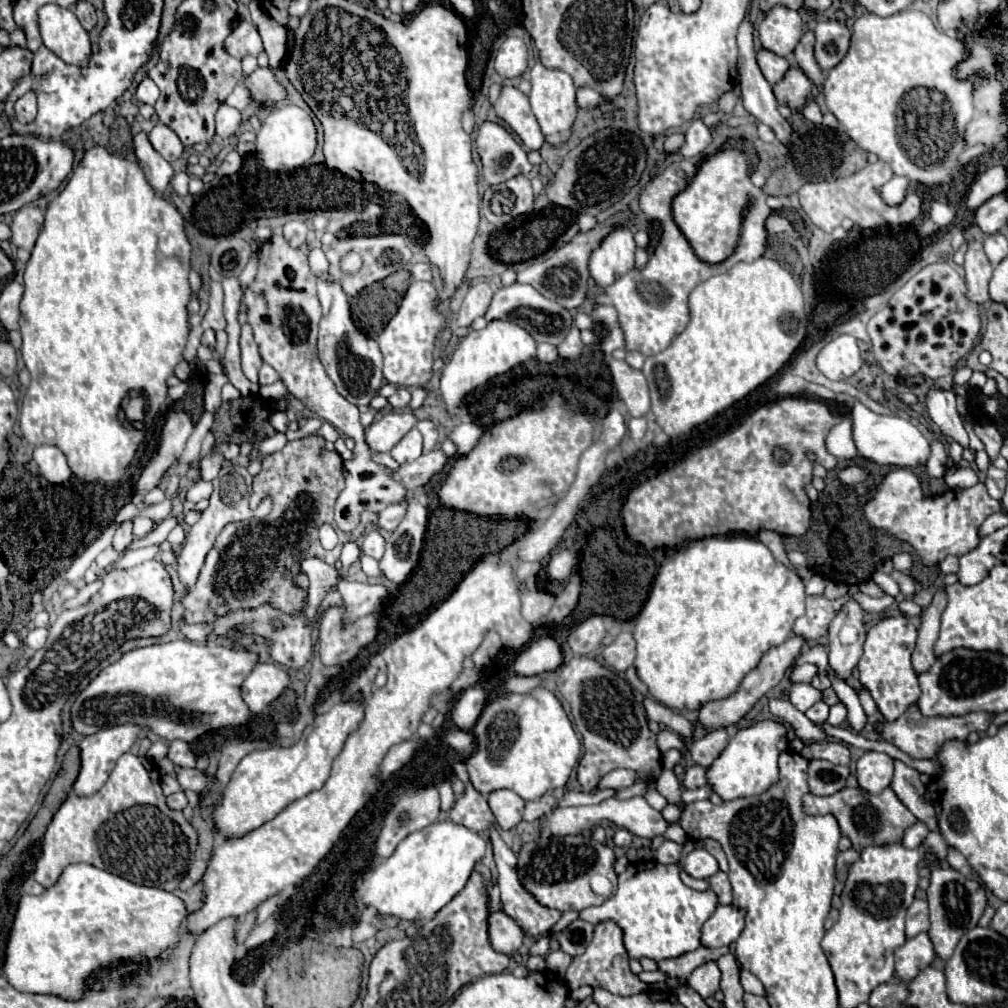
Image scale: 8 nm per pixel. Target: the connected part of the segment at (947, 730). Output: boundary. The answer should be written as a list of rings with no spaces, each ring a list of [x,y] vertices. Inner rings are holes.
[[[913,704],[909,706],[909,710],[905,710],[905,714],[901,714],[901,718],[893,722],[885,722],[885,720],[879,722],[879,734],[883,740],[895,744],[897,748],[901,748],[913,758],[933,758],[945,740],[951,740],[951,738],[965,740],[971,730],[975,732],[987,730],[989,718],[991,718],[989,712],[969,712],[963,716],[923,716],[919,706]]]

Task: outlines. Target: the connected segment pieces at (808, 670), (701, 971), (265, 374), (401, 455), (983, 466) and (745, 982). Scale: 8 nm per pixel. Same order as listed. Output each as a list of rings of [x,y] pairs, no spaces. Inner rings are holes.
[[[801,664],[801,666],[793,668],[789,680],[791,682],[811,682],[811,678],[815,674],[821,674],[821,670],[817,666],[813,666],[813,664]]]
[[[705,962],[705,966],[693,970],[687,982],[695,992],[701,994],[701,998],[709,998],[719,990],[719,980],[721,980],[721,970],[717,962]]]
[[[263,364],[261,370],[259,370],[259,384],[273,384],[277,380],[279,380],[277,372],[269,364]]]
[[[417,428],[409,430],[401,440],[399,444],[391,450],[391,456],[397,460],[397,462],[413,462],[421,456],[421,448],[423,448],[423,438],[421,438],[421,432]]]
[[[985,450],[975,452],[975,464],[979,468],[979,480],[985,482],[985,472],[987,472],[987,466],[989,466],[989,456],[987,456]]]
[[[741,970],[741,986],[745,992],[757,994],[757,996],[767,996],[765,986],[761,986],[761,982],[749,970]]]

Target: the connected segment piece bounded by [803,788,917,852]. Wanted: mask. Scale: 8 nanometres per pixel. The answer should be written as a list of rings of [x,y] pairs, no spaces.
[[[843,788],[831,796],[805,794],[803,806],[807,814],[833,814],[841,826],[841,834],[847,836],[857,852],[871,844],[893,844],[903,840],[905,828],[917,822],[917,818],[899,802],[891,788],[885,788],[881,794],[869,794],[861,788]]]

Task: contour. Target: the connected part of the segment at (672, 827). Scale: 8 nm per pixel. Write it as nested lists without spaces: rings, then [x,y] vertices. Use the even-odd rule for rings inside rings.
[[[669,824],[667,832],[665,832],[665,838],[673,840],[677,844],[685,844],[687,842],[687,834],[685,834],[685,830],[679,824]]]

